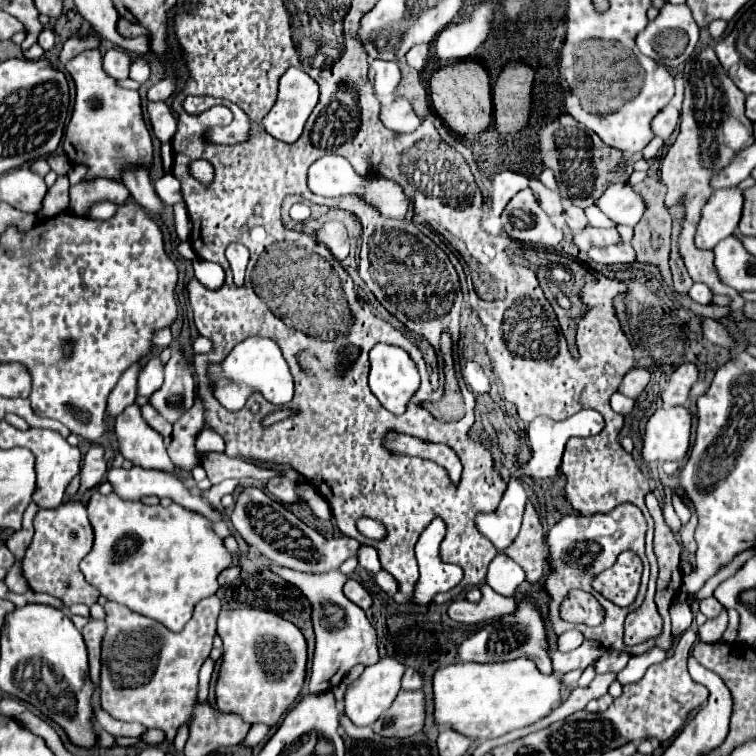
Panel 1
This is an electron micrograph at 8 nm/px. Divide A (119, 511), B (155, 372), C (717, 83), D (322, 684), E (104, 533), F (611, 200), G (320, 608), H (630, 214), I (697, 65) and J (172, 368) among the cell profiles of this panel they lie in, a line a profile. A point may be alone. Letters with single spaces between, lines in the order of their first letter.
A E
B
C I
D G
F H
J

